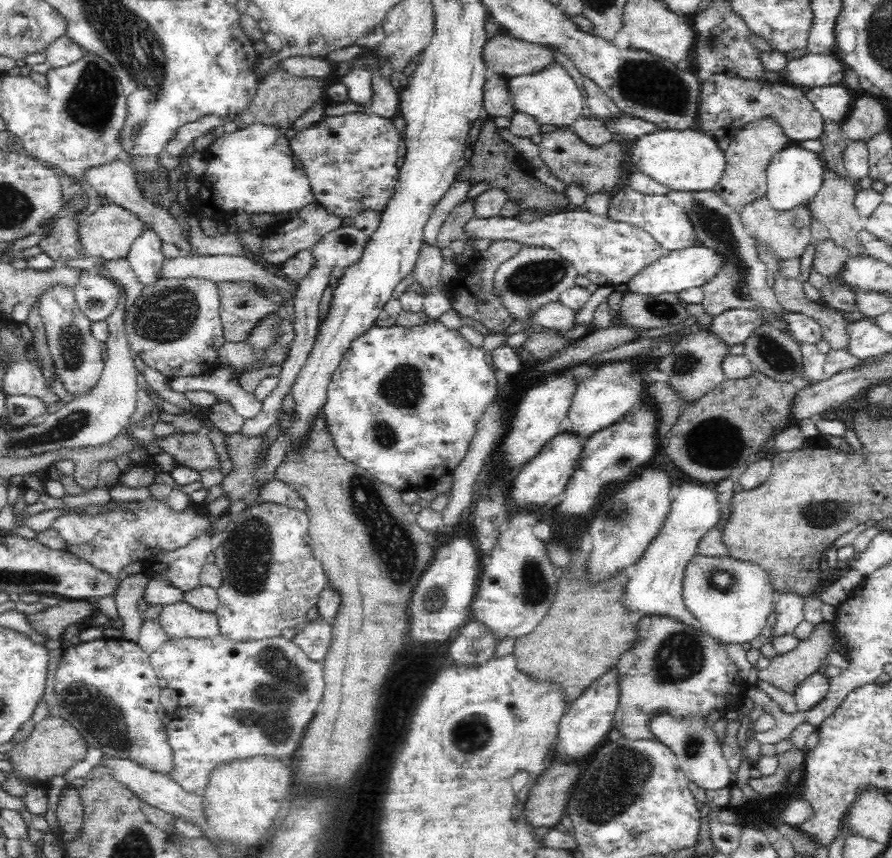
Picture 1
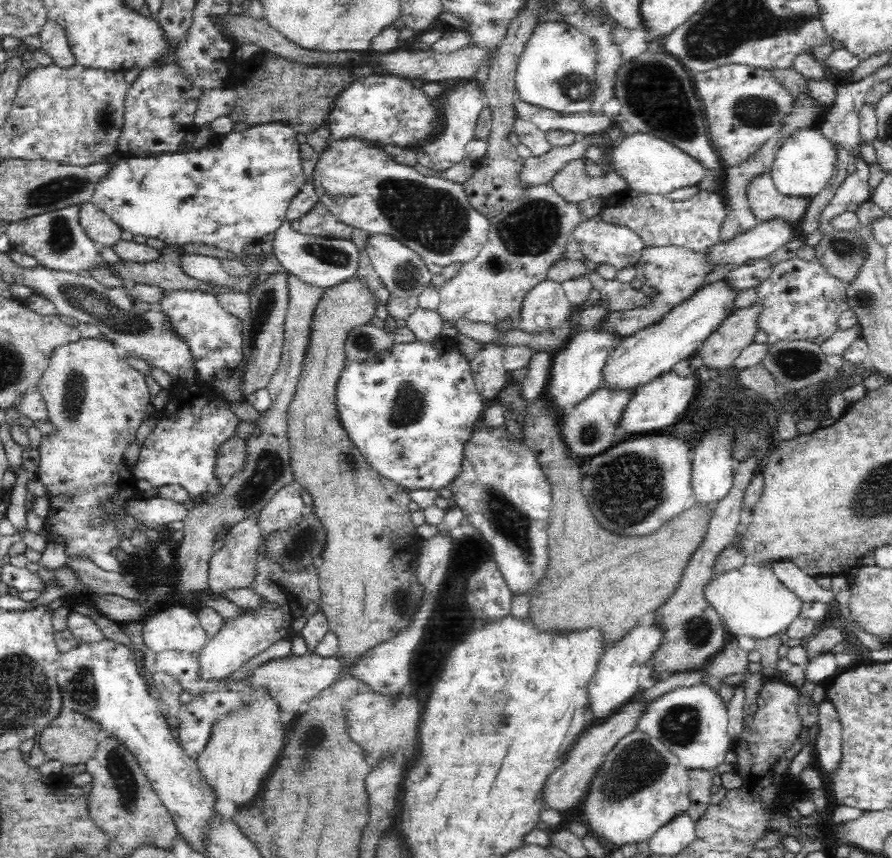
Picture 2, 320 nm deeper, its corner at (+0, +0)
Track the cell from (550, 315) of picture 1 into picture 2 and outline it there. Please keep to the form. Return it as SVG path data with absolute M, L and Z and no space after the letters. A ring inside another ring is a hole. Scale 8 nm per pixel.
M546 278L540 284L533 286L524 297L521 308L521 322L517 327L530 334L552 330L573 319L571 317L572 308L574 307L569 303L561 283Z

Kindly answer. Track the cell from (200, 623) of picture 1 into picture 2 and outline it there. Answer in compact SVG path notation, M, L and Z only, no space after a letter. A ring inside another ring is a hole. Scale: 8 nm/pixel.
M180 604L171 606L154 616L148 616L142 628L144 642L147 647L154 649L157 653L165 650L193 651L199 652L207 643L208 633L202 628L199 618L194 610Z

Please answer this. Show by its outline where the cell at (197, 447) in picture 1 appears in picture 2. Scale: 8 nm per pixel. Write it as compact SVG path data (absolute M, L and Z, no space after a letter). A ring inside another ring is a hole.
M237 436L227 438L215 450L214 479L225 484L232 474L242 470L246 449L242 439Z

